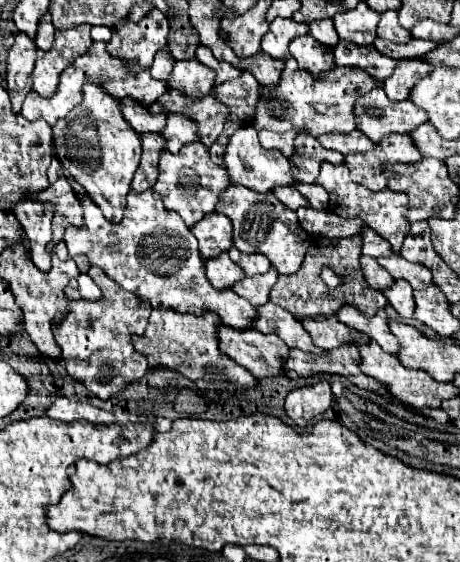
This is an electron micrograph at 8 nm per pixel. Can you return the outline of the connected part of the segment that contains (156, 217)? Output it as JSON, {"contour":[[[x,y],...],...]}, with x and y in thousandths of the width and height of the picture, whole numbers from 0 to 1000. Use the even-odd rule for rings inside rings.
{"contour":[[[285,336],[276,347],[272,386],[259,397],[228,390],[220,372],[189,347],[172,351],[172,361],[185,375],[180,400],[154,400],[137,418],[154,457],[189,454],[198,472],[220,475],[237,493],[254,496],[267,514],[324,536],[328,550],[367,550],[385,557],[441,557],[454,550],[476,560],[485,578],[511,585],[546,582],[541,571],[554,564],[554,550],[541,536],[507,521],[502,511],[476,518],[454,507],[428,425],[385,379],[359,372],[350,351],[328,340],[302,347]]]}

